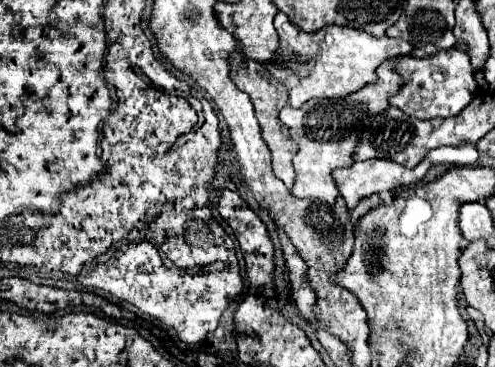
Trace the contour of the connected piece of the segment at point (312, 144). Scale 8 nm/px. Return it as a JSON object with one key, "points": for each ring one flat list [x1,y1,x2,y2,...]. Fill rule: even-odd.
{"points":[[387,59,377,69,377,81,367,83,357,93,337,99,337,101,325,101,325,99,309,99,299,109,293,109,285,105,279,113,281,123,289,129,289,139,299,145,297,155,293,157,295,167,295,183,289,189,293,197,307,197,307,199,319,199,323,203,333,205,339,197,337,187,333,185,331,171,337,167,349,167,353,163,353,145,357,145,357,133,365,125,369,125,369,117,375,117,381,113,381,109,389,107,387,97,397,93,401,87,401,79,393,69,395,59]]}

